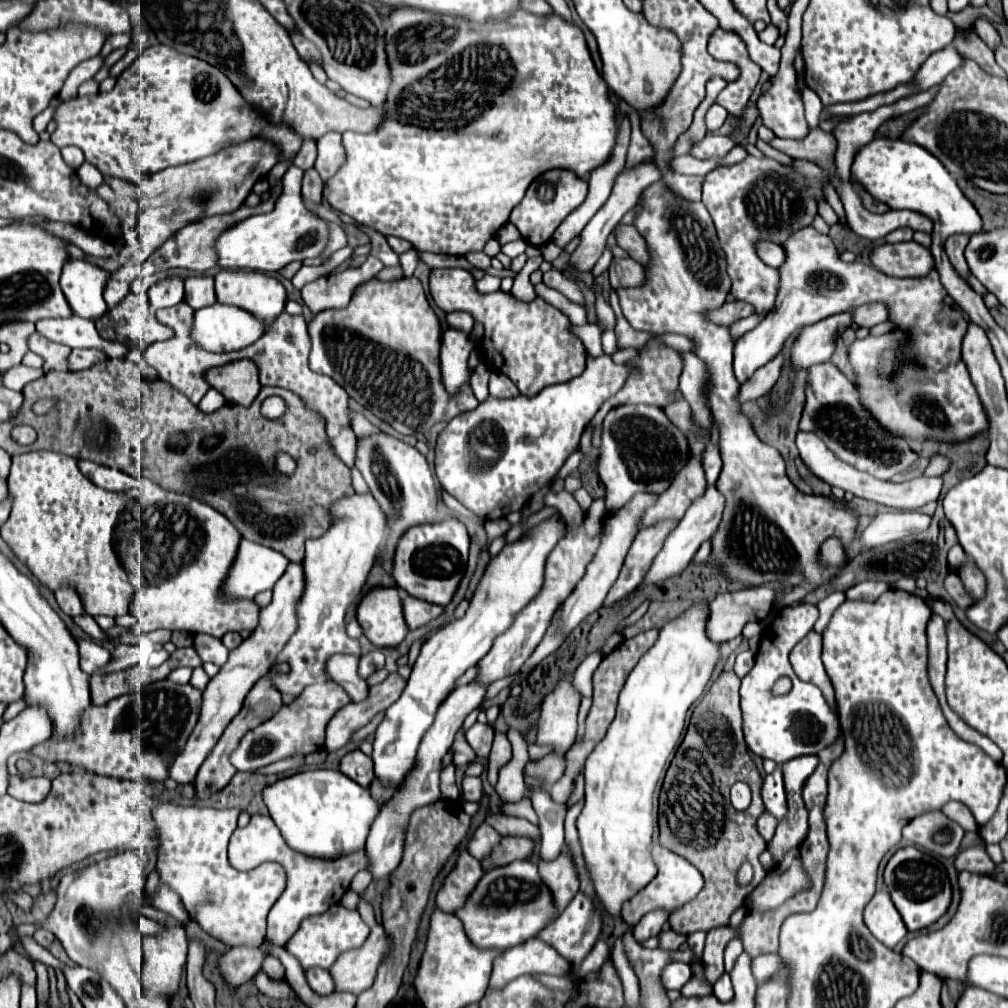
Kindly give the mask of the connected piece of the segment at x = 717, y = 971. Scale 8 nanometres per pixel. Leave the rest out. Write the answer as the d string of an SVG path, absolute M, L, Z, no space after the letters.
M729 927L711 929L707 933L707 943L705 943L701 963L705 965L705 975L711 983L715 983L723 975L723 949L731 937L733 931Z

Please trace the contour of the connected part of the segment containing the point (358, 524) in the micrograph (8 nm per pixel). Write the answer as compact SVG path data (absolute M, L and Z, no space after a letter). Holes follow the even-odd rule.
M353 495L339 499L331 511L337 519L329 531L323 537L309 539L305 543L305 589L297 603L297 631L291 635L267 671L271 685L275 685L275 689L283 695L299 697L309 683L333 681L327 673L327 661L333 655L363 655L361 643L351 639L345 631L345 615L349 605L357 603L361 597L379 545L385 541L385 517L373 495ZM281 663L289 665L287 673L275 671L275 667Z

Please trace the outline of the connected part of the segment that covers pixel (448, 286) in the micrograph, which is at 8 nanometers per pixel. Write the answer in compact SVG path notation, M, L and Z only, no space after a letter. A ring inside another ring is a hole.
M433 269L431 273L431 295L439 309L449 311L465 311L471 313L477 323L483 325L483 337L501 337L491 339L495 351L501 355L499 371L507 375L521 395L535 397L543 387L565 383L583 373L587 351L583 341L571 331L571 321L567 315L559 313L553 305L545 303L541 297L535 297L531 302L517 299L513 293L479 293L475 289L475 279L465 269ZM503 327L503 329L501 329Z

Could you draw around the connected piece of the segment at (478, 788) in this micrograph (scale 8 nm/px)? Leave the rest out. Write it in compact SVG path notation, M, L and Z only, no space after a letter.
M465 777L463 779L463 797L467 801L477 801L483 795L483 781L481 777Z

